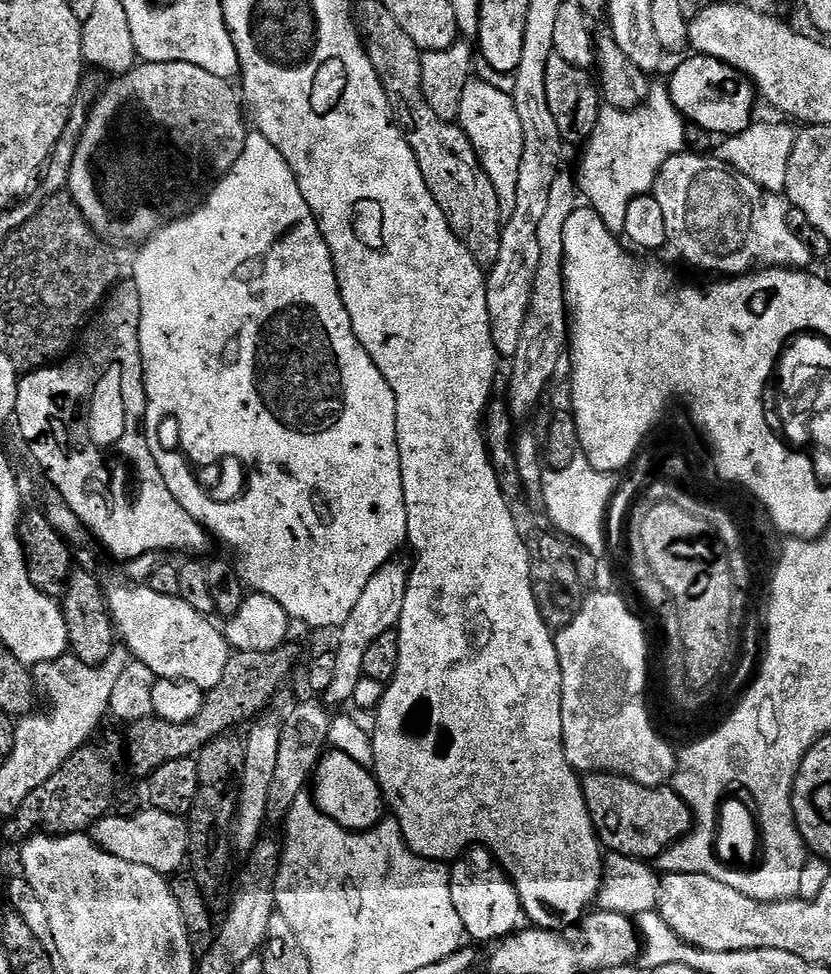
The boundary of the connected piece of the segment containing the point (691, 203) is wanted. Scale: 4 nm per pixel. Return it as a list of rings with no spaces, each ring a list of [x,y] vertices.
[[[677,154],[669,156],[663,164],[660,165],[660,171],[654,183],[654,199],[656,201],[656,211],[664,223],[664,235],[667,243],[676,247],[676,252],[688,264],[693,264],[696,268],[705,268],[708,272],[720,272],[725,277],[743,276],[745,272],[755,272],[761,268],[794,268],[804,270],[809,267],[812,256],[808,253],[808,248],[788,229],[784,222],[784,208],[781,197],[776,194],[769,194],[757,184],[749,184],[747,180],[733,174],[727,167],[721,166],[715,159],[707,160],[704,156],[684,156]]]

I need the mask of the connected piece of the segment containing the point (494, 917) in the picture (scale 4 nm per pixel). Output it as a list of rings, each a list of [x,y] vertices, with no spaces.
[[[488,854],[480,855],[484,856],[461,855],[451,865],[453,868],[450,868],[448,877],[448,899],[456,912],[463,935],[465,932],[476,940],[499,942],[517,931],[516,923],[522,920],[522,910],[515,889],[510,885],[508,878],[494,867],[493,857]]]

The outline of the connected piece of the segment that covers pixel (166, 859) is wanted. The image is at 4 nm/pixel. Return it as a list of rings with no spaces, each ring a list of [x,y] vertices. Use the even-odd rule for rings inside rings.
[[[153,808],[139,810],[133,816],[109,814],[97,820],[90,828],[90,840],[103,852],[138,866],[150,866],[150,870],[161,874],[176,872],[185,867],[189,859],[188,827],[179,816],[171,816]]]

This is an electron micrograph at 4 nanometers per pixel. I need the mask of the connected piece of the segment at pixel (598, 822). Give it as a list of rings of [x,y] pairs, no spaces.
[[[594,772],[582,780],[583,804],[597,840],[609,853],[621,852],[633,858],[663,855],[688,828],[685,803],[677,795],[663,796],[662,793],[660,788],[647,788],[625,776],[607,772]]]

